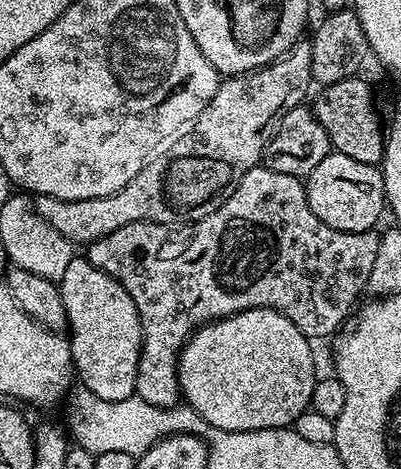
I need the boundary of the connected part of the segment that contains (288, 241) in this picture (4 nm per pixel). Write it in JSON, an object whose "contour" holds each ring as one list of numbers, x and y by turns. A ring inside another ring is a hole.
{"contour":[[260,163,255,169,249,169,238,180,238,184,235,185,229,197,222,202,219,209,212,211,212,215,199,221,191,221,189,225,177,227,152,223,151,221,128,223,128,227,120,227,120,231,112,231,112,235,104,235,104,239,96,239,91,245,85,246,84,256,92,263,92,267,100,267,100,271,115,277,124,287,124,291,128,291,128,295,132,295,132,303,136,303,136,311,140,315,140,327,142,328,142,350,136,371,135,394,156,407,171,409,180,401,178,356,181,355,182,348,190,340,194,331,204,325,209,325,212,321,221,321,224,317,231,317,249,309,275,309,280,315,287,317,307,339,330,336,333,338,343,328,344,322,351,316,355,306,359,304,358,296,363,296,368,283,368,275,372,275,372,263,376,263,378,238,379,234,374,231,353,233,352,231,336,231,336,227,328,227,328,223,316,219,316,211,312,211,312,207,308,207,303,178,284,175,280,171,272,171,265,163]]}

